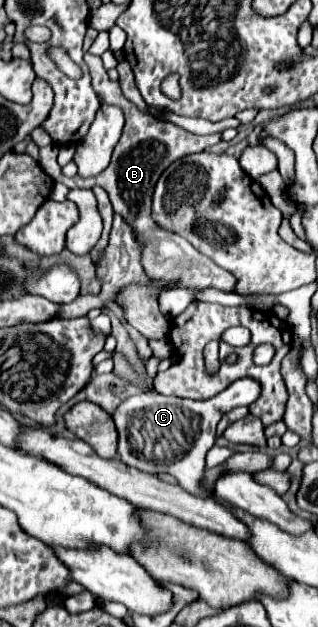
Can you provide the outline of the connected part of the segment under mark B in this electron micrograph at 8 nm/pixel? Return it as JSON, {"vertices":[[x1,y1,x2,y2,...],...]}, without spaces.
{"vertices":[[93,27,87,29,85,35,85,63,89,65,89,73,93,79,93,89,99,95,101,103,109,103,109,105,117,105,123,109,125,113,125,127,123,127,123,135,113,151,113,159,109,163,109,167,105,171,101,171,97,177,93,179,83,179,83,177,63,177,61,169,57,165,57,147,55,145,47,145,39,149,39,165,43,167,43,171,53,179,53,181,61,181,63,185,67,185,69,189,91,189,91,185,99,185,107,191,111,205,115,209,115,213,119,213,125,223,135,231,137,239,143,241,141,245,141,265,147,273,149,279,163,279,163,281,177,281,179,287,195,287,195,289,203,289,203,287,215,287,221,291,233,291,237,285,237,279,221,269,219,265,215,265,207,255,201,255,187,239,183,239,181,235,175,235,173,231,167,231,163,227,159,227,153,217,151,217,151,199,153,199,153,189,155,183,159,179,159,175,177,159,191,155,191,153,201,153,203,149,215,145,221,141,221,133,215,135,195,135,189,133,165,119,155,119,153,115,143,115,135,105,131,105,127,99,123,99,123,93,119,89,119,83,109,81,107,71,103,67,101,57,95,57,89,53,91,43,95,41,97,31]]}

